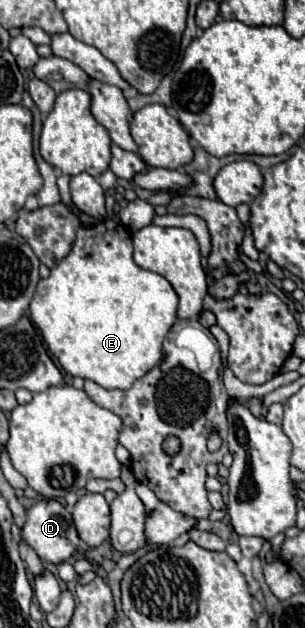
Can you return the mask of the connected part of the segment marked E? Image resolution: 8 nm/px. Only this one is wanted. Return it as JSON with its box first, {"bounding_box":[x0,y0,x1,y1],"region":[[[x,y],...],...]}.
{"bounding_box":[30,219,178,389],"region":[[[108,219],[94,227],[82,225],[78,229],[70,255],[50,271],[48,279],[40,279],[30,303],[30,317],[66,373],[92,379],[104,389],[130,389],[136,379],[160,363],[162,341],[176,321],[176,307],[178,295],[174,287],[162,275],[140,269],[134,263],[130,231],[118,219]]]}

